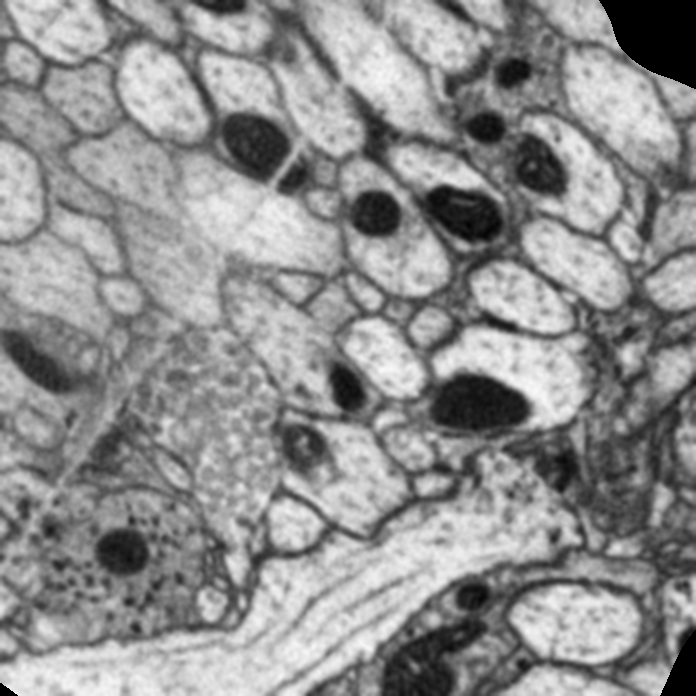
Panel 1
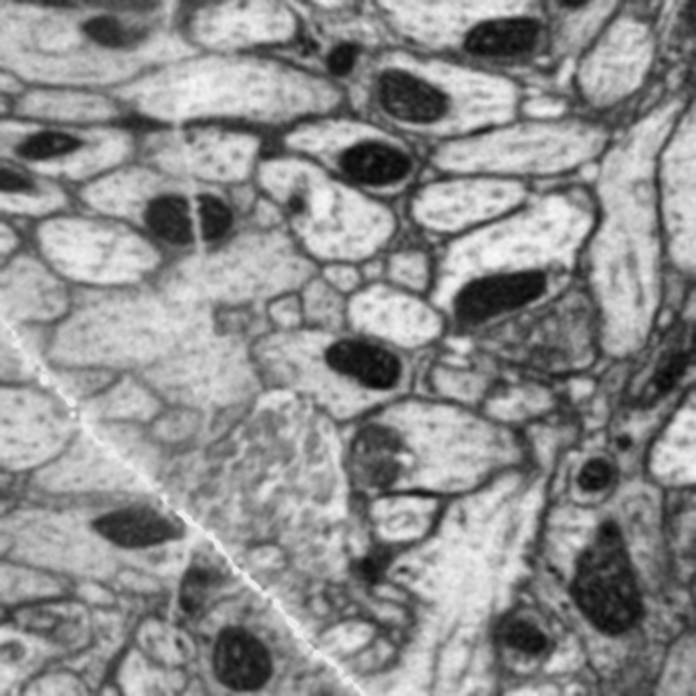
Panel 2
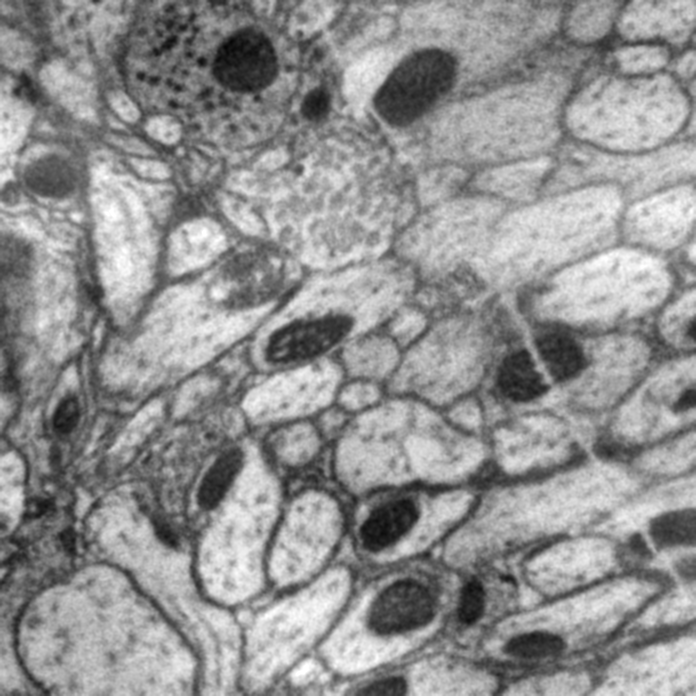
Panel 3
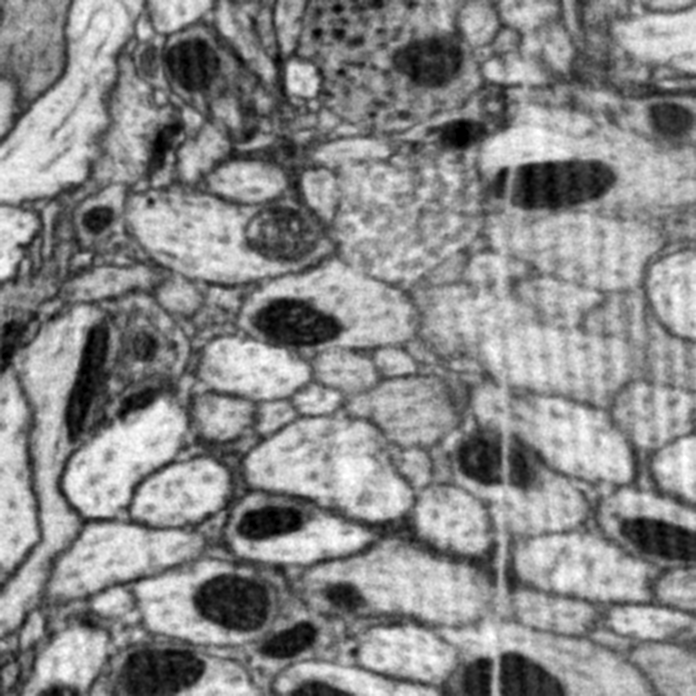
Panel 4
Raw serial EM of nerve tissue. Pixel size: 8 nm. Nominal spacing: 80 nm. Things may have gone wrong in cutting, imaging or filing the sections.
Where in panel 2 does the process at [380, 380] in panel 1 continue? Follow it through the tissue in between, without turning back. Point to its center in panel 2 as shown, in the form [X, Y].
[404, 319]

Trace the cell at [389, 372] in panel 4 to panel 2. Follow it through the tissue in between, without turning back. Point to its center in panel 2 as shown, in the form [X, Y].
[288, 313]

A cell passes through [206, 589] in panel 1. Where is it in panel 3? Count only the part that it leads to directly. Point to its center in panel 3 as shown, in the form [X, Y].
[164, 130]

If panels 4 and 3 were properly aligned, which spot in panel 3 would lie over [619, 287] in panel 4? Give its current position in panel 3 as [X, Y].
[545, 152]

